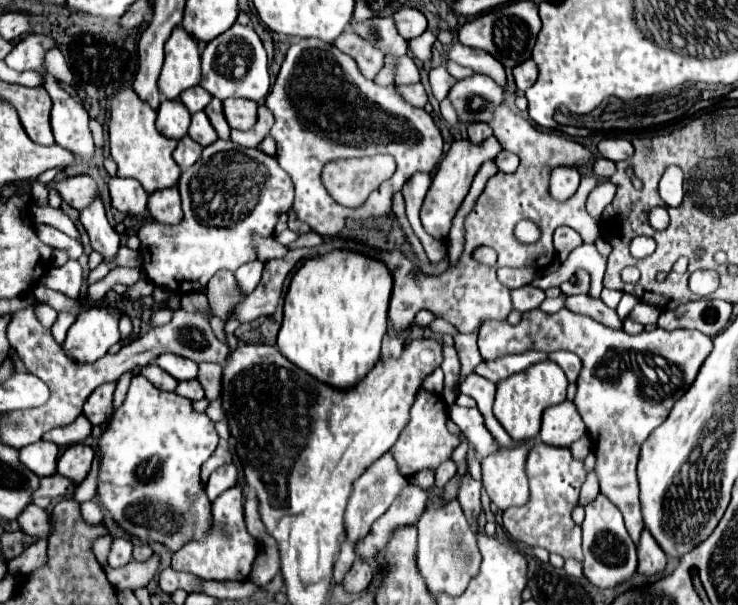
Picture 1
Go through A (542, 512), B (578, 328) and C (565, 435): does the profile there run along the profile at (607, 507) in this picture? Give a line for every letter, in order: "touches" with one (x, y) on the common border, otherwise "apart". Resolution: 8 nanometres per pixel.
A: touches (581, 542)
B: touches (611, 501)
C: apart

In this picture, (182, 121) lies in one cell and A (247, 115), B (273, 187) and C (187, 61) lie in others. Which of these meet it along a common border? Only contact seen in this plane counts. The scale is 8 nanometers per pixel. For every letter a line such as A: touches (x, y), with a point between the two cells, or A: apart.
A: apart
B: touches (189, 124)
C: touches (170, 99)

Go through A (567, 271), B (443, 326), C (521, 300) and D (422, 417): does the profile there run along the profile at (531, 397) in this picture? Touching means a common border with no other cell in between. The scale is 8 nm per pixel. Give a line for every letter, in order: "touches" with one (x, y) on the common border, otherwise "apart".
A: apart
B: apart
C: apart
D: apart

